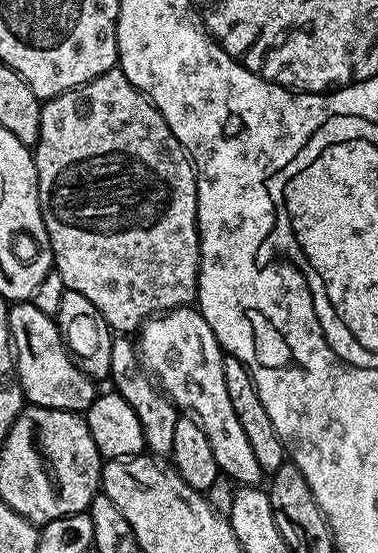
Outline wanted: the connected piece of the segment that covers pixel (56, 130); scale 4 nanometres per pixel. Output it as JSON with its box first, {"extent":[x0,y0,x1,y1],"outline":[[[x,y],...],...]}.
{"extent":[33,68,199,336],"outline":[[[116,68],[81,84],[72,90],[61,92],[55,98],[46,99],[40,105],[41,124],[39,138],[35,141],[33,153],[37,168],[37,188],[39,189],[39,203],[41,216],[45,220],[45,228],[49,232],[51,257],[53,268],[61,276],[68,290],[81,292],[81,295],[100,310],[101,316],[108,323],[112,331],[123,336],[131,336],[149,318],[168,310],[175,310],[179,306],[191,306],[199,293],[199,225],[197,224],[197,177],[195,164],[187,149],[173,136],[169,124],[155,109],[151,99],[142,94],[131,83],[123,71]]]}

